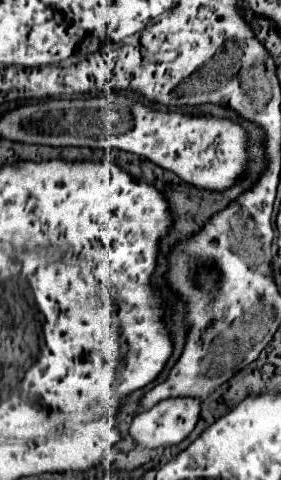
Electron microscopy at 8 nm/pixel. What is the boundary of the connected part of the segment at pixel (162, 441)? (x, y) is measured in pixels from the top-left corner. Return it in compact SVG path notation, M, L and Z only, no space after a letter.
M171 398L155 404L151 410L139 412L131 426L129 436L139 448L175 446L185 440L195 428L199 416L199 400Z

